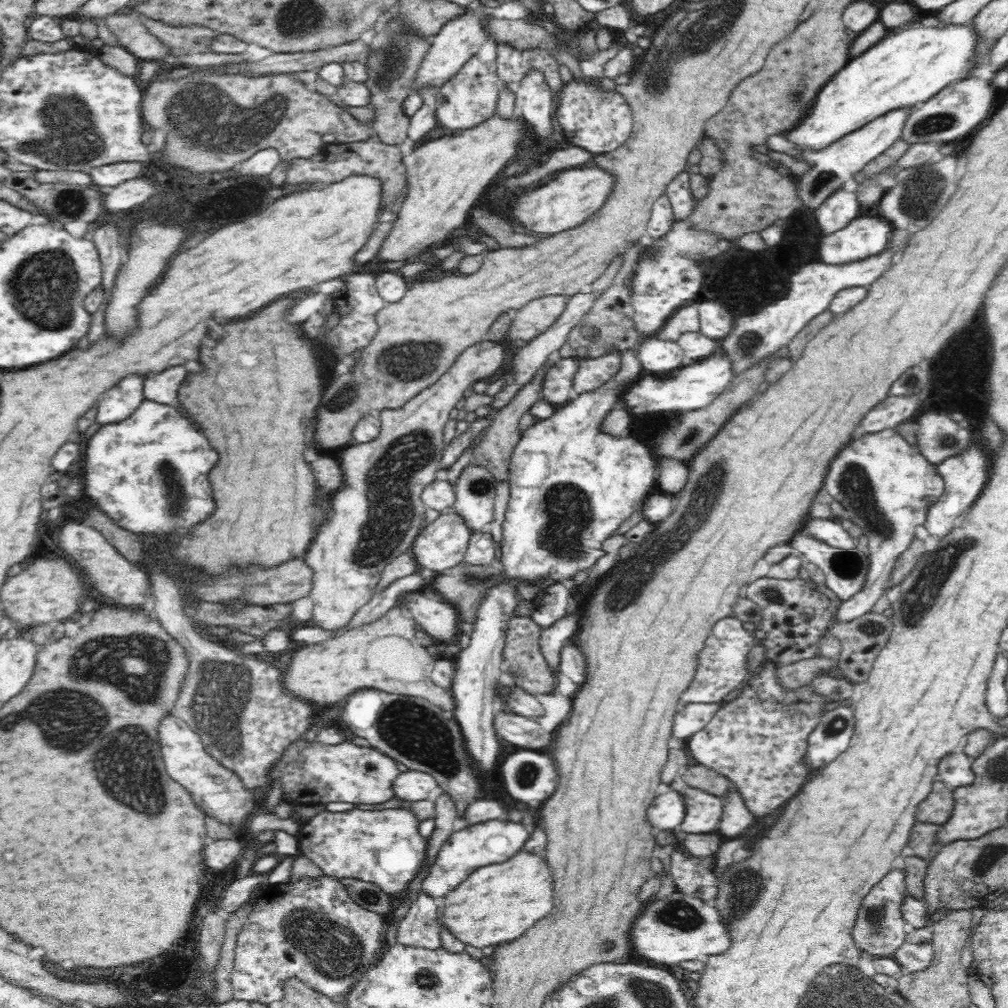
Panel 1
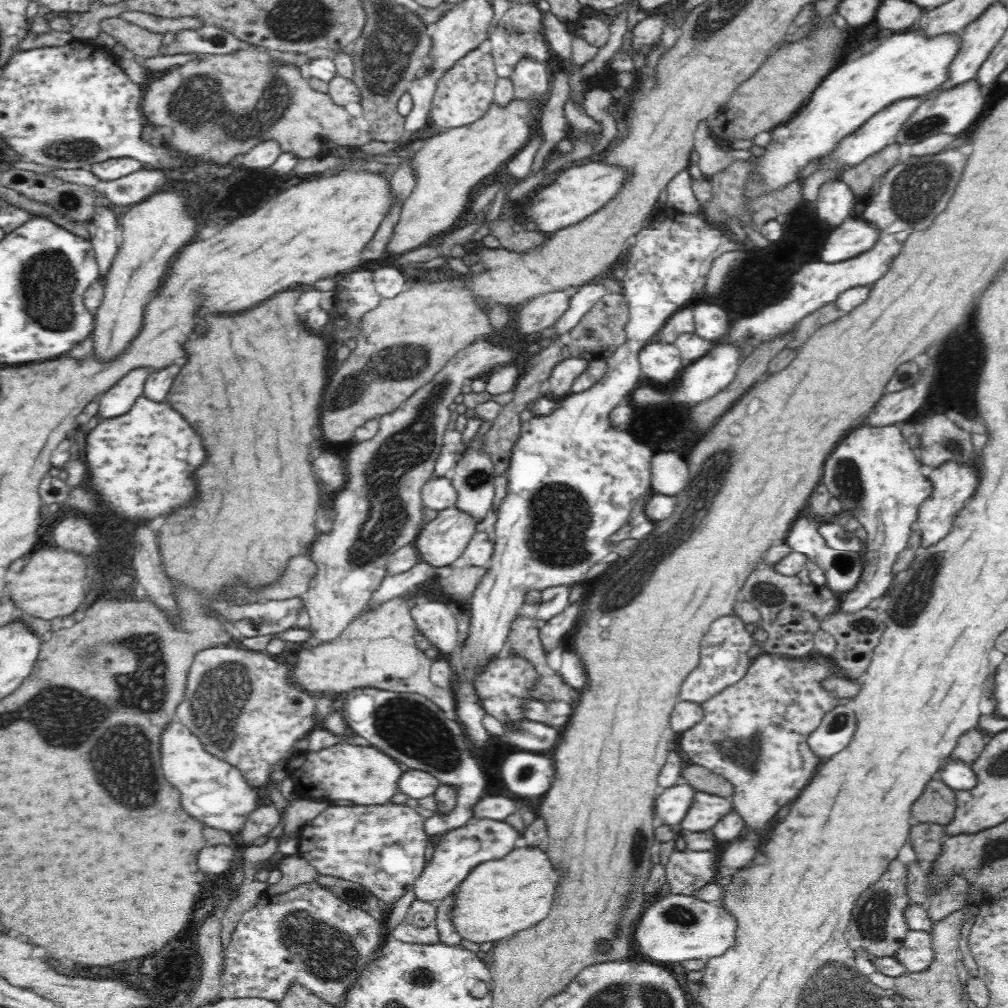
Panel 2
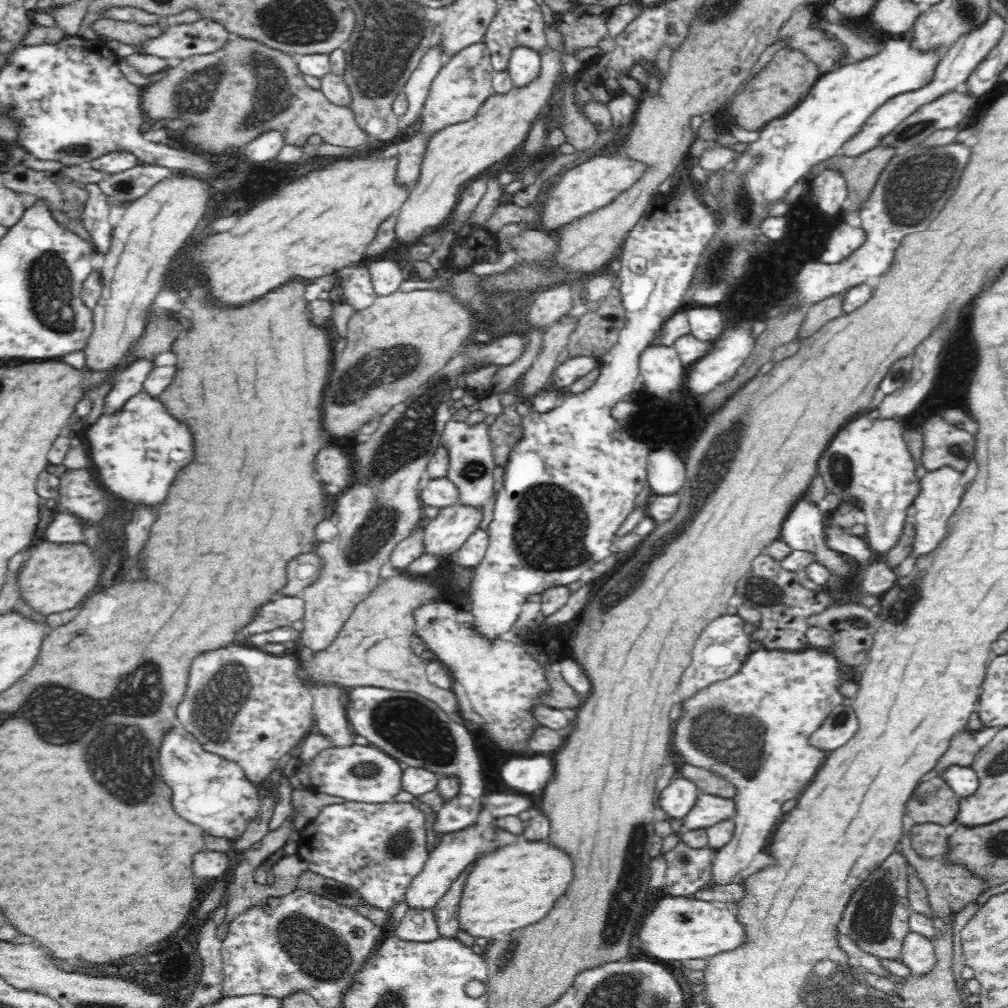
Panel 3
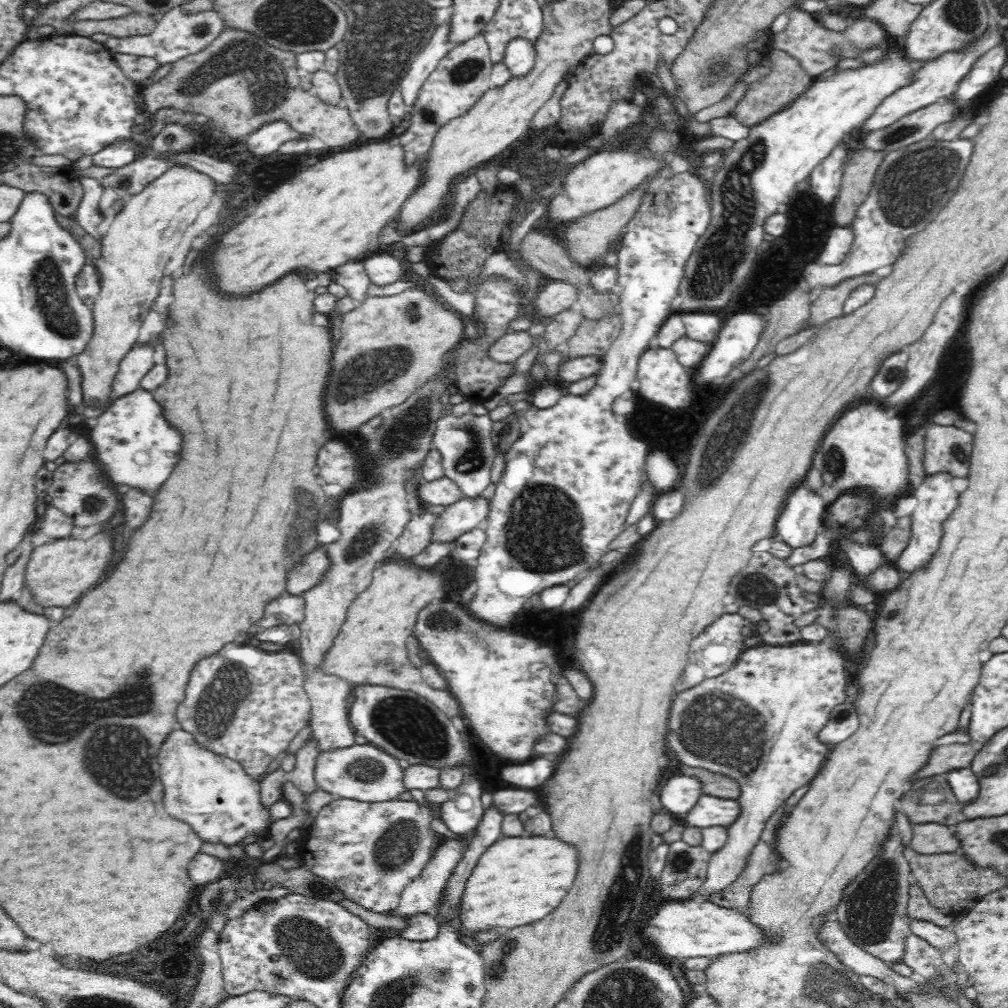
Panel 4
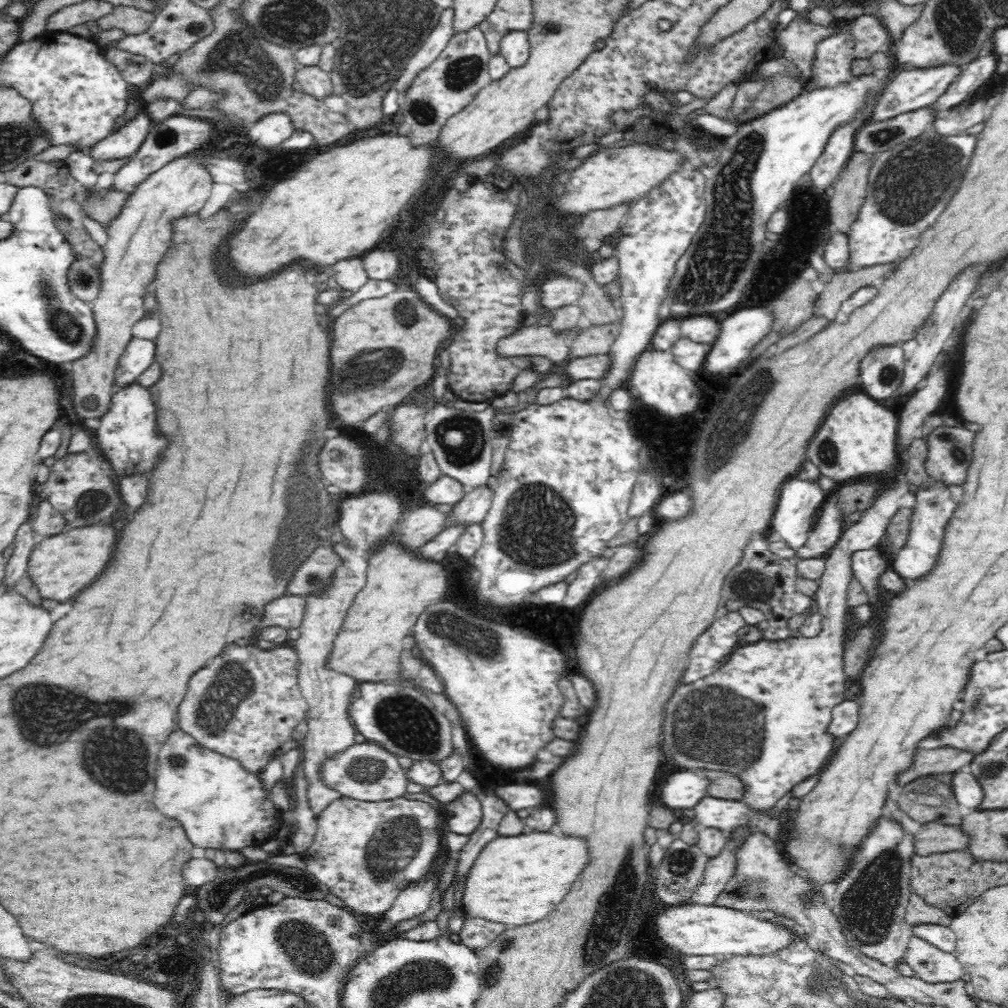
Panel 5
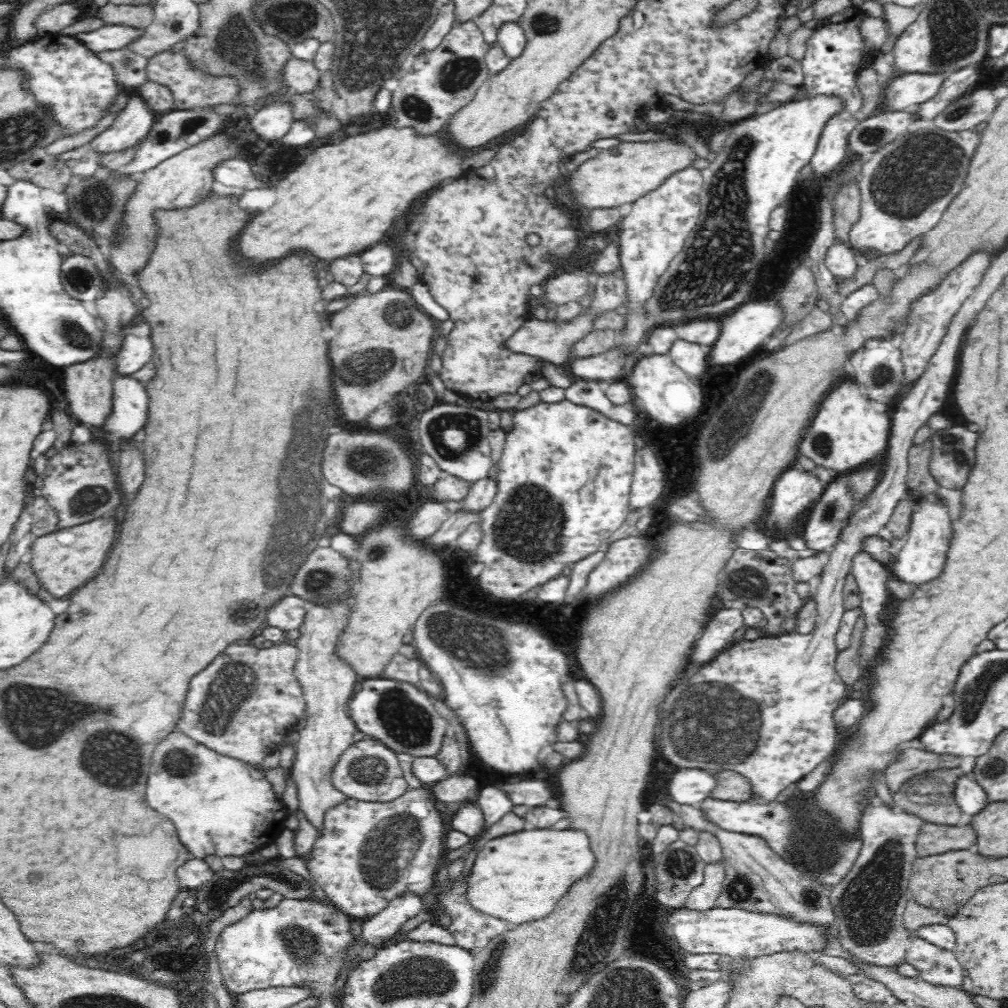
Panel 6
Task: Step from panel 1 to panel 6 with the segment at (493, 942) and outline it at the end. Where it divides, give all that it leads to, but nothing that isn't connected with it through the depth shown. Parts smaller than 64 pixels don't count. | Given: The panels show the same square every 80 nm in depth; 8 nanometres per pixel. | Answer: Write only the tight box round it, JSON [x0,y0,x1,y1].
[468,830,594,924]

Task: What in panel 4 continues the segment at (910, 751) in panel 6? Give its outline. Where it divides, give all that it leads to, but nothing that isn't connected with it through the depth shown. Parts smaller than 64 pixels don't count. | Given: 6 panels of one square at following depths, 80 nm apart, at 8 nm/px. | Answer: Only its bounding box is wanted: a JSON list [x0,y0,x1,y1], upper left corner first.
[912,743,978,782]

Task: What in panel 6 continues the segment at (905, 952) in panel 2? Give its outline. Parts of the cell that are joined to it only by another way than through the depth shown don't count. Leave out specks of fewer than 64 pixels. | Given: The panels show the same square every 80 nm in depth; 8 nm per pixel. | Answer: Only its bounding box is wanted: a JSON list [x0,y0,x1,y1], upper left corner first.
[905,935,964,986]

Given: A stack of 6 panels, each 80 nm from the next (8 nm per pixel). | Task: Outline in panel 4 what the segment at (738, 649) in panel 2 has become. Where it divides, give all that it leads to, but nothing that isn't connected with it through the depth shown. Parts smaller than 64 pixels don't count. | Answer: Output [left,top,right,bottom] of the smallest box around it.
[676,613,748,692]

